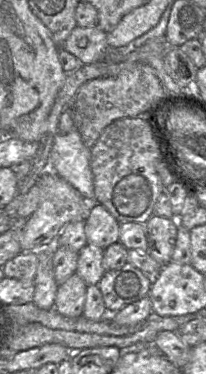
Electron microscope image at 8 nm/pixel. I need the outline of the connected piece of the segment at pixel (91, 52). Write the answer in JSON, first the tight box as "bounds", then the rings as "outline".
{"bounds":[61,26,108,65],"outline":[[[76,26],[61,48],[74,55],[82,65],[92,64],[102,60],[108,51],[107,33],[97,26]]]}

